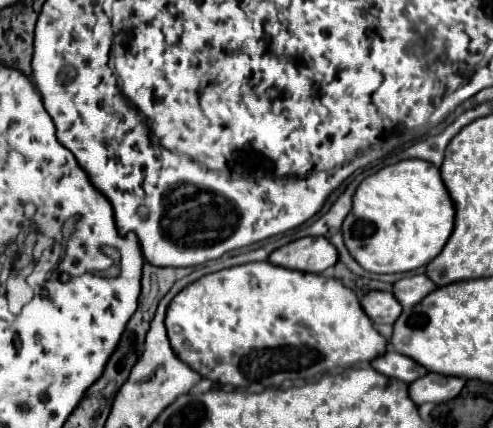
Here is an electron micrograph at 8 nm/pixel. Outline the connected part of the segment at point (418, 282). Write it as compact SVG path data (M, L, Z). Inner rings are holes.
M415 274L415 276L401 278L399 282L395 282L393 284L393 294L397 296L397 300L405 308L411 308L411 306L419 304L421 298L431 294L435 288L437 286L433 284L433 280L429 280L425 274Z

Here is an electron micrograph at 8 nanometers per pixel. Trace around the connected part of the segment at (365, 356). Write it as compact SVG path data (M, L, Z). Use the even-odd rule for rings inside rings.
M247 262L207 274L189 284L171 300L165 326L171 348L195 372L221 386L249 388L249 392L279 388L285 382L309 380L333 368L371 362L387 348L387 340L363 312L351 288L335 278L289 270L271 262Z

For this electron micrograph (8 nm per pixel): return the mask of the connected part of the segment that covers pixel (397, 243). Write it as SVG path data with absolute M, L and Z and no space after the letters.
M401 160L397 164L385 166L383 170L365 178L355 196L353 210L345 218L343 238L351 256L367 270L375 274L395 274L411 272L429 264L445 246L453 232L455 224L455 206L443 184L441 172L437 166L423 160Z

